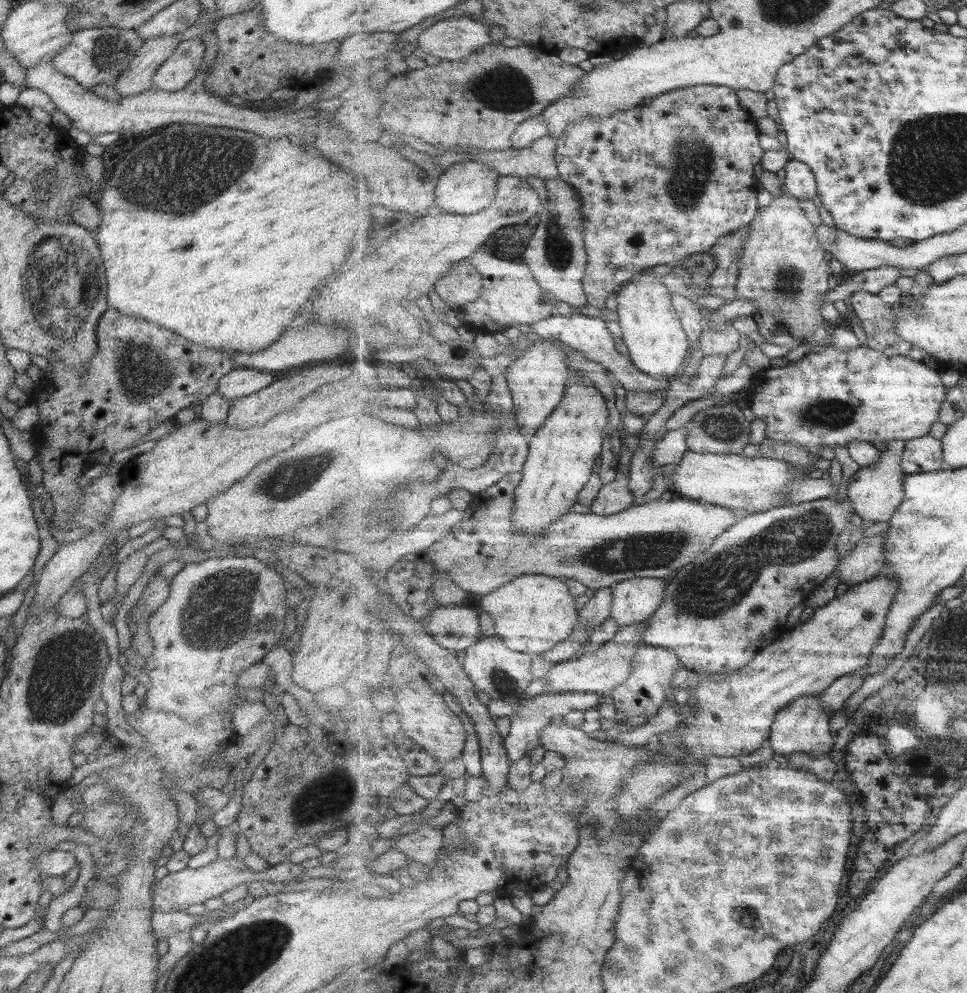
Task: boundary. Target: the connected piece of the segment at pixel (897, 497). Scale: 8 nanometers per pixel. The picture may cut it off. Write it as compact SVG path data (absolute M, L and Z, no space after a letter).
M894 439L886 444L887 449L881 456L881 462L860 468L852 476L848 485L848 499L855 504L855 509L863 520L891 521L907 498L907 478L910 474L904 468L903 460L908 441Z

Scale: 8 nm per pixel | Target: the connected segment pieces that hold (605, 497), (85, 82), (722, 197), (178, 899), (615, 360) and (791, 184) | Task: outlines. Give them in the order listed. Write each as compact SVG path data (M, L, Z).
M630 464L629 471L618 473L616 479L603 485L596 501L590 506L592 512L602 516L612 516L640 503L635 492L631 490L632 467Z
M96 27L76 30L68 46L59 52L58 56L52 58L51 63L58 69L58 72L62 72L80 87L92 92L98 84L114 84L114 81L126 71L143 44L144 41L136 29Z
M711 85L676 90L656 96L650 105L641 104L637 108L632 108L632 110L620 110L614 116L608 116L608 118L596 118L596 120L588 118L588 120L582 120L582 122L572 125L565 132L565 135L557 140L557 160L561 176L564 177L564 180L576 185L582 198L583 209L580 212L582 212L582 218L584 218L584 228L587 229L585 237L587 238L587 249L591 258L587 278L585 278L589 304L606 310L608 298L616 295L639 273L652 268L652 266L671 265L672 262L682 260L686 256L709 252L722 237L730 234L730 232L752 225L762 207L759 201L760 184L756 181L756 166L766 156L761 142L761 135L759 124L754 116L744 109L742 101L738 98L738 92L728 86Z
M238 857L217 858L204 867L197 869L186 867L178 872L169 872L160 879L153 905L156 911L160 912L184 911L192 904L204 904L210 898L222 896L241 884L250 884L259 879L260 873L249 868L242 859Z
M574 312L571 317L557 313L550 318L535 322L532 328L541 339L560 340L578 351L581 357L600 363L607 371L610 371L627 390L657 393L658 391L668 391L671 388L671 380L657 379L651 374L642 372L642 370L630 360L631 358L629 356L618 352L618 348L616 348L616 337L610 332L608 322L602 318L584 315L579 312Z
M794 159L789 162L785 172L786 186L790 194L797 196L802 202L819 195L819 181L808 163Z

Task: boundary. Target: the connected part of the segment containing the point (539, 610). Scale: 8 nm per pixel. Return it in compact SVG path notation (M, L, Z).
M525 575L506 584L481 600L481 607L495 622L497 636L518 652L545 654L573 636L580 625L581 610L576 595L570 592L565 579L545 575Z

